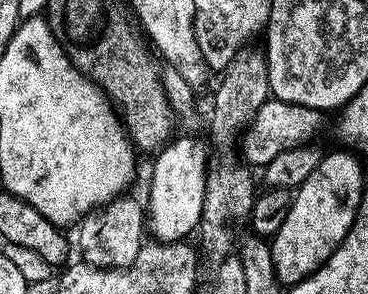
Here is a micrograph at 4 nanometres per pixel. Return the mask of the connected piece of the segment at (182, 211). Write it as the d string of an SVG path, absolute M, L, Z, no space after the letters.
M172 140L154 155L155 163L151 166L151 187L145 197L145 226L152 239L161 242L180 242L190 239L198 231L199 222L203 218L203 202L207 198L209 174L207 178L207 154L203 150L195 150L191 142Z

